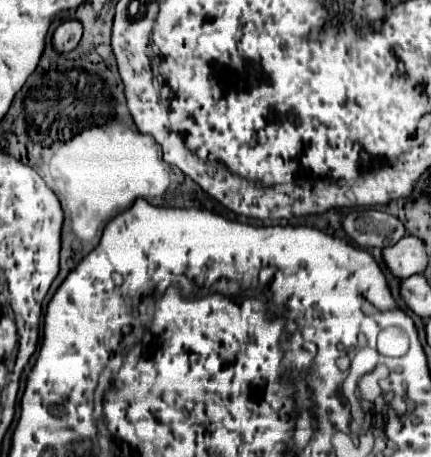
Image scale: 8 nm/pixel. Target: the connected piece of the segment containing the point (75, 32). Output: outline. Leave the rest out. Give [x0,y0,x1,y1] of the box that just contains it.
[54,19,82,53]

